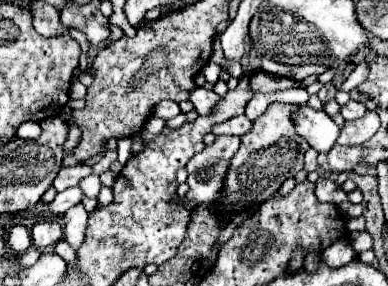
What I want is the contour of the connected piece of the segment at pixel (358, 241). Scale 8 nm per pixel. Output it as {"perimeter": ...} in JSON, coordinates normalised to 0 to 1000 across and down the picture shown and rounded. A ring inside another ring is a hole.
{"perimeter":[[[912,811],[902,818],[907,839],[907,867],[928,888],[938,874],[959,874],[959,825],[948,825],[948,811]]]}

